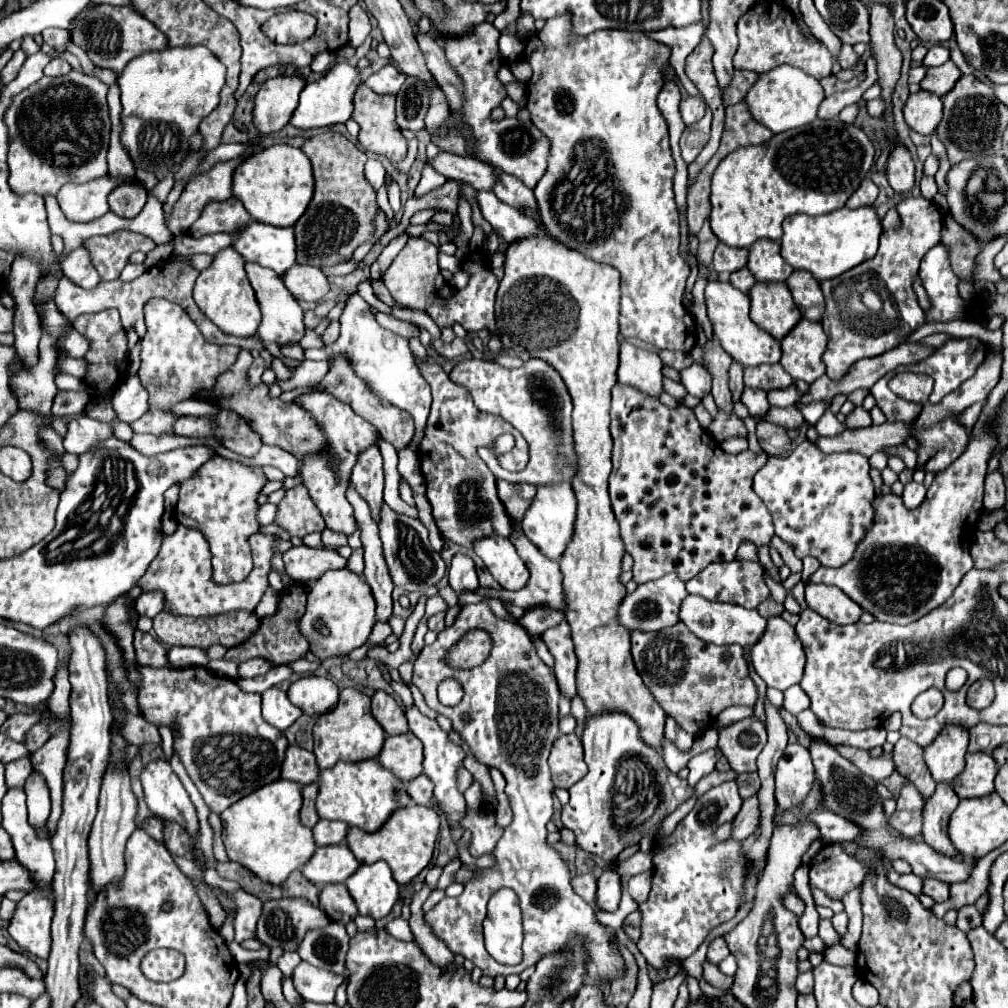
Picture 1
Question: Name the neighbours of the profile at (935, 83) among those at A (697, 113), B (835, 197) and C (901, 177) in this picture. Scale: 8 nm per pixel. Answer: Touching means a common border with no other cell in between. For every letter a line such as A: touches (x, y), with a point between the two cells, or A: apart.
A: apart
B: apart
C: apart

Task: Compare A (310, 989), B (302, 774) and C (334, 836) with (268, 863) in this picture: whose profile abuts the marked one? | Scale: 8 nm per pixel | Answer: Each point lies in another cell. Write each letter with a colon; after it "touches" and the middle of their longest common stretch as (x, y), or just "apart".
A: apart
B: touches (291, 781)
C: touches (313, 837)

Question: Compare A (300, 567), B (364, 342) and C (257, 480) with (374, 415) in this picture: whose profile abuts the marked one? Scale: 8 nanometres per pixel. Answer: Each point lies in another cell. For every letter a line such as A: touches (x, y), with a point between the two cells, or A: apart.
A: apart
B: touches (378, 397)
C: apart

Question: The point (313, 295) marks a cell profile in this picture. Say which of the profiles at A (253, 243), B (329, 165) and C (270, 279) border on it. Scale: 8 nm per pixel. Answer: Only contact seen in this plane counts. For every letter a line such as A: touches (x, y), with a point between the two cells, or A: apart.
A: touches (288, 269)
B: touches (308, 264)
C: touches (288, 289)

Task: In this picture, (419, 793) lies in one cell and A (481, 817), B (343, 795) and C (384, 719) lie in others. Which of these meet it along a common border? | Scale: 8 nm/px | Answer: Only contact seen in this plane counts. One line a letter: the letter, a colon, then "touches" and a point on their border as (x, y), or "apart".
A: apart
B: touches (408, 794)
C: apart

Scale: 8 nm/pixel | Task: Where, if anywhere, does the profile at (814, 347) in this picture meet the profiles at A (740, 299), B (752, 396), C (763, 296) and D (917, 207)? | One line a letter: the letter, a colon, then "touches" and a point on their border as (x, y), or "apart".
A: touches (781, 351)
B: apart
C: touches (791, 329)
D: touches (826, 346)

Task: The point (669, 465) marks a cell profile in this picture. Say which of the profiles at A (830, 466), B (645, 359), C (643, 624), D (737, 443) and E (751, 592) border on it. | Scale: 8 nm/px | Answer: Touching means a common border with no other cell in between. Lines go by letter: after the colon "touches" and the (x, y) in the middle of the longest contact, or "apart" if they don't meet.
A: touches (761, 499)
B: touches (638, 390)
C: touches (665, 575)
D: touches (730, 453)
E: touches (708, 565)

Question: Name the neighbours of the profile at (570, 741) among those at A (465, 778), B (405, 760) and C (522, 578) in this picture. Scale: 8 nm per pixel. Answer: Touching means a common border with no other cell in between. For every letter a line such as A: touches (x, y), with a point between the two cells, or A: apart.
A: apart
B: apart
C: apart

